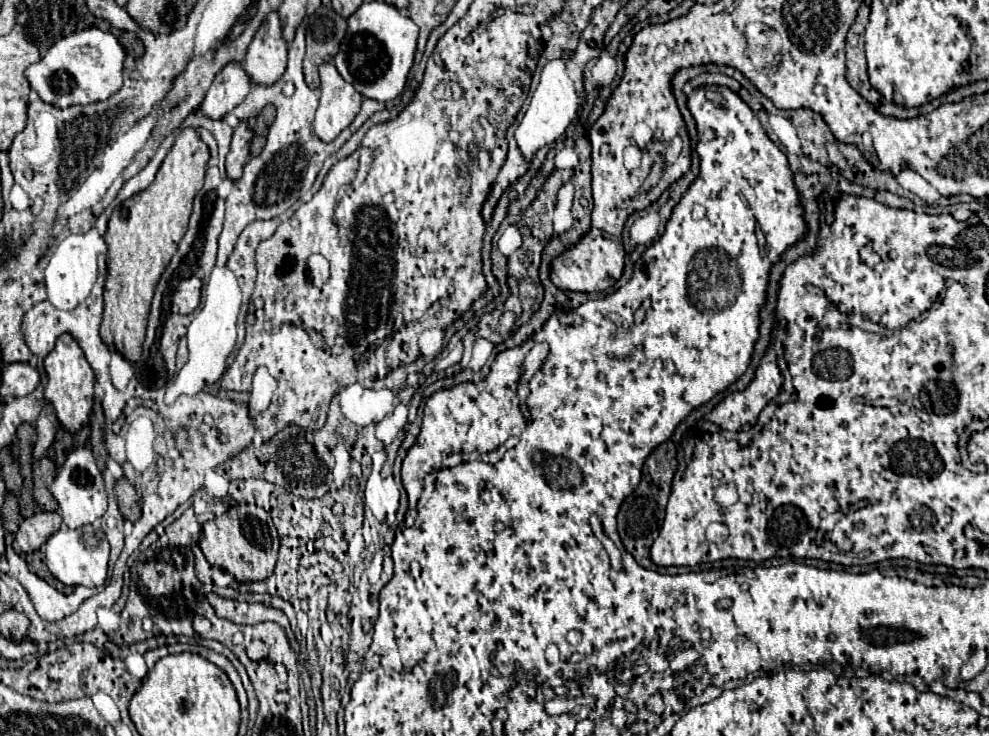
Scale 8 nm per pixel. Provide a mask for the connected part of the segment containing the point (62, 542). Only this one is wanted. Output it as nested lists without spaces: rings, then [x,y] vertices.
[[[62,525],[56,533],[48,537],[44,547],[44,557],[50,573],[64,585],[86,585],[86,587],[104,585],[108,577],[108,553],[110,553],[108,539],[104,537],[98,525],[76,527],[76,529],[68,529]]]

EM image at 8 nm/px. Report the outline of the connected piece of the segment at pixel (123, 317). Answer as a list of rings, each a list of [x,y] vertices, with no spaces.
[[[192,127],[182,129],[174,147],[162,161],[156,179],[144,191],[114,207],[108,221],[108,229],[104,233],[104,241],[108,245],[108,275],[100,337],[106,345],[116,347],[130,363],[136,363],[142,355],[154,289],[186,233],[194,195],[204,185],[208,159],[210,151],[198,131]]]

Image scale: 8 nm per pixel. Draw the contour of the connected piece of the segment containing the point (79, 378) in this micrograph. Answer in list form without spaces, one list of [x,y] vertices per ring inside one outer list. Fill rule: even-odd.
[[[64,333],[58,337],[54,349],[46,355],[44,359],[44,369],[48,375],[48,383],[44,389],[44,397],[46,401],[50,401],[56,409],[56,415],[60,419],[60,423],[68,429],[68,431],[78,431],[90,415],[92,409],[92,399],[94,399],[94,371],[90,367],[90,363],[84,357],[84,351],[80,349],[80,345],[76,343],[76,339],[70,333]]]

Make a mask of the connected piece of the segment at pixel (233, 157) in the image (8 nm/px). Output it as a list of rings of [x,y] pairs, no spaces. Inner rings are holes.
[[[240,121],[240,125],[232,133],[232,145],[230,153],[226,155],[226,173],[230,179],[240,179],[242,167],[250,157],[250,141],[252,141],[252,129],[246,121]]]

